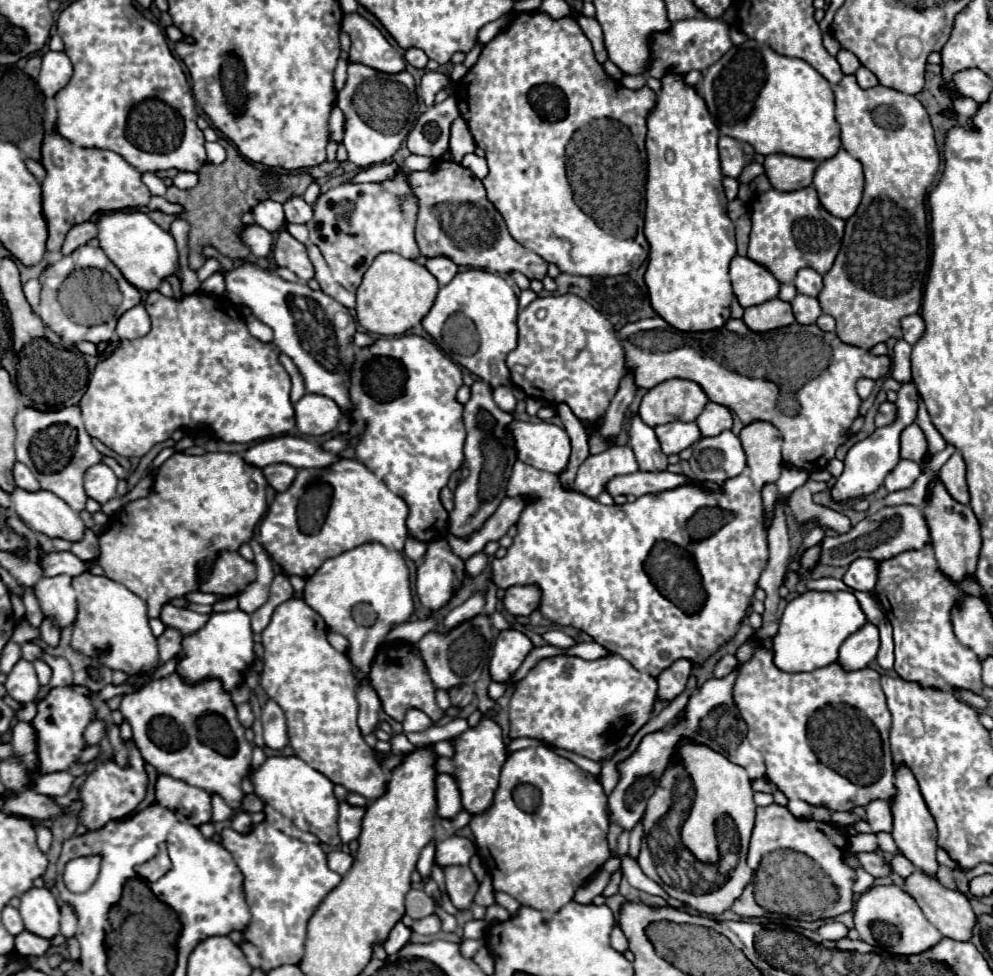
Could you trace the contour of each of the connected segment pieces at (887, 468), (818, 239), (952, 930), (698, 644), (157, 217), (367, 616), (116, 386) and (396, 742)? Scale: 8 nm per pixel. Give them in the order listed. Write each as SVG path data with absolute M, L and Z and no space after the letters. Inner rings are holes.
M914 383L902 385L900 391L898 391L898 399L894 403L896 411L898 411L898 415L894 417L894 423L876 429L868 439L856 443L848 451L848 455L844 459L844 473L836 479L836 485L832 487L832 497L836 501L846 501L846 499L854 499L854 497L874 493L882 485L884 477L898 465L898 461L900 461L900 433L910 423L916 421L916 409L918 409L916 399L918 399L918 391L916 391Z
M814 187L782 193L768 189L758 195L752 205L752 233L748 245L748 257L764 265L780 283L792 283L794 275L802 267L812 267L818 273L826 273L840 249L844 235L844 221L830 215L818 201Z
M914 871L910 877L906 877L902 889L914 897L914 901L918 903L918 907L924 911L926 919L944 935L944 937L950 937L950 939L956 939L956 941L968 941L970 935L972 935L972 927L976 923L976 915L968 903L968 897L958 893L958 891L950 891L946 889L944 885L940 885L936 879L920 873L920 871Z
M516 461L506 487L506 495L526 495L530 501L518 517L518 533L514 537L514 543L508 547L508 553L502 559L490 561L492 581L496 583L496 587L506 589L514 585L538 585L538 609L542 617L556 625L572 625L588 633L610 653L626 657L626 661L630 661L638 671L650 677L658 677L680 657L690 659L694 665L702 665L724 641L734 637L738 625L744 619L746 607L754 597L758 577L768 563L768 541L766 529L762 527L760 489L752 485L746 473L724 481L722 493L712 493L698 489L694 485L684 485L672 491L642 495L634 502L626 502L623 505L602 505L596 499L590 499L574 489L566 489L560 483L560 477L550 475L546 471L538 471L528 463ZM704 507L720 509L720 513L724 515L724 523L710 537L702 539L702 535L690 535L686 525L682 525L682 511L698 511ZM682 547L690 547L690 551L694 551L694 561Z
M150 211L148 215L150 215L150 219L152 219L156 225L160 225L164 231L168 231L168 229L170 229L170 223L174 221L174 215L166 215L166 213L160 213L160 211Z
M366 543L356 549L350 549L338 557L324 561L324 565L306 579L304 601L320 613L330 631L344 635L350 641L348 657L354 667L354 675L358 677L358 725L362 735L368 735L378 725L380 699L368 679L370 663L382 645L384 637L400 623L406 623L414 611L412 591L408 579L408 567L404 555L398 551L390 551L378 543Z
M152 291L144 301L152 319L152 331L140 339L122 341L112 357L100 361L80 399L86 431L122 457L144 457L156 443L172 437L176 429L200 429L206 425L226 443L252 443L294 429L290 401L290 375L278 361L278 347L262 343L248 333L244 317L224 297L206 293L170 299Z
M404 733L400 735L392 735L390 739L390 745L392 745L392 753L390 755L398 755L398 753L408 753L408 751L414 751L416 747L408 741L408 737Z

